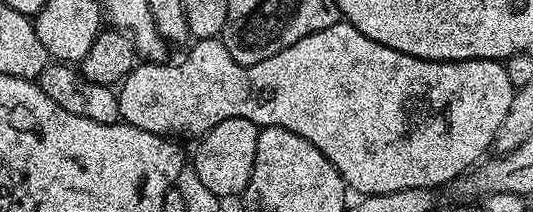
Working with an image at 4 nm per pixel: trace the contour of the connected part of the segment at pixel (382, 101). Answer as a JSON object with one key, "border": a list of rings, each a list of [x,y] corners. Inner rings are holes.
{"border":[[[338,20],[331,28],[323,28],[323,32],[315,32],[311,36],[303,36],[295,44],[283,48],[283,52],[275,52],[267,60],[259,60],[259,64],[244,66],[239,64],[227,52],[220,37],[198,38],[192,43],[189,55],[178,66],[169,66],[160,62],[145,62],[133,67],[129,75],[119,83],[116,91],[120,121],[135,128],[143,128],[147,132],[155,132],[166,136],[178,136],[177,134],[197,134],[204,136],[215,124],[223,124],[223,120],[232,118],[246,118],[251,120],[259,128],[266,126],[278,126],[287,128],[287,132],[295,132],[295,136],[303,136],[339,172],[339,176],[345,182],[350,191],[358,190],[358,195],[382,194],[383,192],[399,192],[403,188],[427,188],[428,190],[440,188],[453,178],[458,178],[466,170],[478,165],[490,153],[495,136],[499,132],[499,124],[507,117],[507,108],[511,108],[511,100],[515,93],[515,87],[505,71],[504,61],[495,60],[459,60],[458,62],[432,62],[415,56],[407,56],[403,52],[395,52],[395,48],[387,48],[359,32],[350,22]]]}

